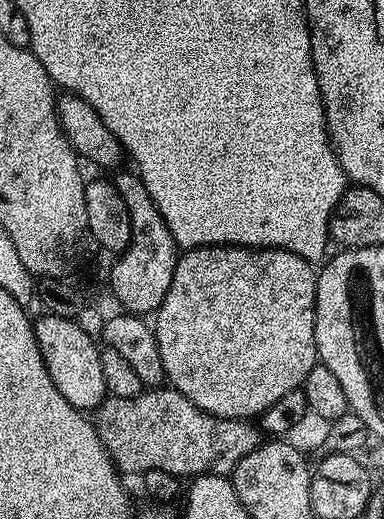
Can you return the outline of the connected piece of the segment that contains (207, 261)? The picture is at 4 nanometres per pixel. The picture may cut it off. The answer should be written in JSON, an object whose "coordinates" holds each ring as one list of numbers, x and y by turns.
{"coordinates":[[205,245,185,250,178,258,172,283,152,321,169,384,211,417,254,419,268,411,276,399,288,395,288,391,301,389,308,371,319,364,314,338,317,286,315,266,287,249]]}

